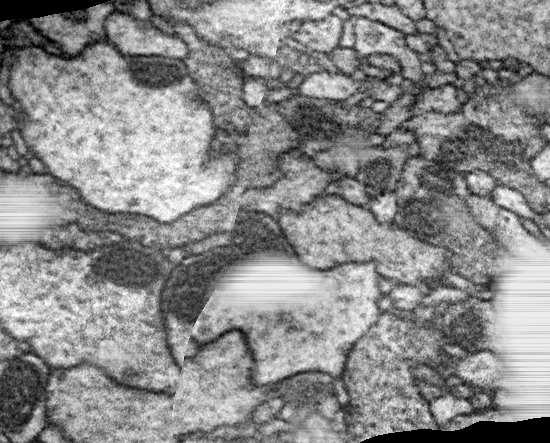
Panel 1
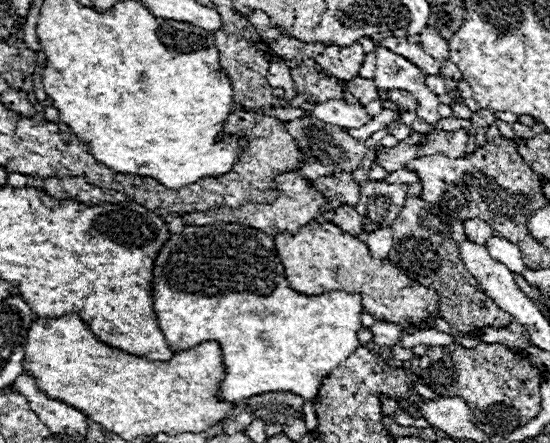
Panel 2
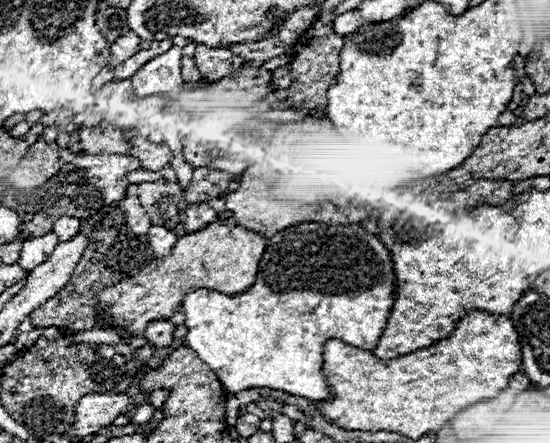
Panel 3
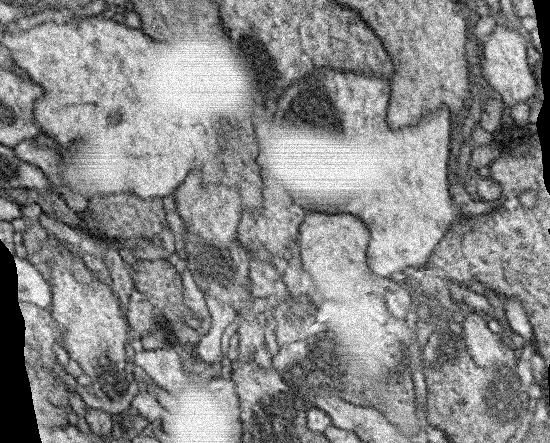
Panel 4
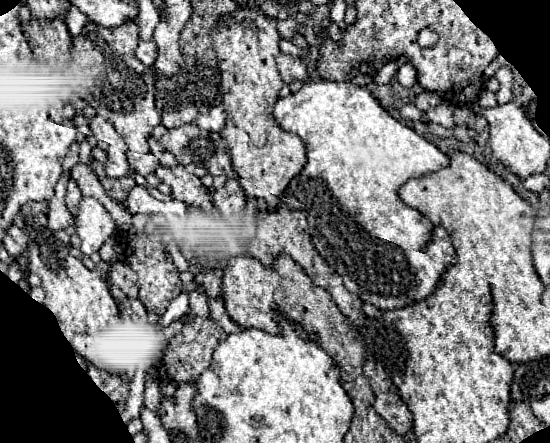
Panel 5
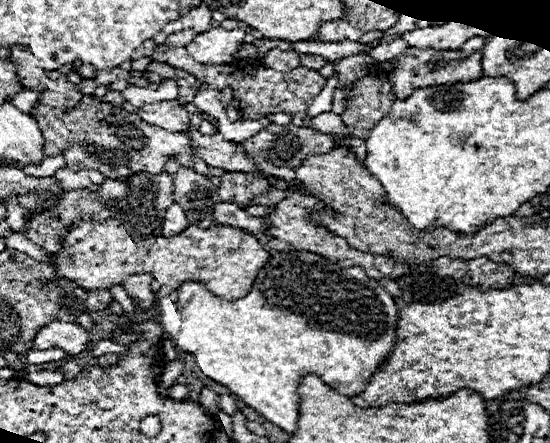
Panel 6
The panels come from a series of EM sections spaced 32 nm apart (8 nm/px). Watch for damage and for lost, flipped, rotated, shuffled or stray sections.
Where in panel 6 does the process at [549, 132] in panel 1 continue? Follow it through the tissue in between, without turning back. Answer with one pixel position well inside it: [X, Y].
[24, 101]

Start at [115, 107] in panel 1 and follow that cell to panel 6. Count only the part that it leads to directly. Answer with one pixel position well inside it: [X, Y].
[456, 157]

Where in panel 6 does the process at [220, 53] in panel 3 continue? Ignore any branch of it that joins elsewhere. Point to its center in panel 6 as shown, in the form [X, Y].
[282, 61]

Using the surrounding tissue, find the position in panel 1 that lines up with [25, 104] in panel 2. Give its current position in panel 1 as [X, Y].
[8, 161]

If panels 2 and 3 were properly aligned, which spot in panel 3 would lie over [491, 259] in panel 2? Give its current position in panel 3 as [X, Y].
[51, 257]

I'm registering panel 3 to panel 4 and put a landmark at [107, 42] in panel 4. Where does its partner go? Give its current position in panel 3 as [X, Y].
[490, 90]

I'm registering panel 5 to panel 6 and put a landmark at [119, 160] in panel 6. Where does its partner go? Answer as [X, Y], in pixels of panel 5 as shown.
[138, 85]

